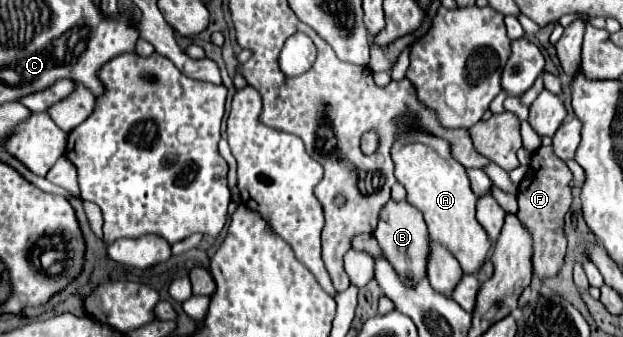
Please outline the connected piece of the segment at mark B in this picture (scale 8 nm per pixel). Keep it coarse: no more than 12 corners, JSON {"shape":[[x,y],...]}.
{"shape":[[389,199],[373,235],[403,277],[425,277],[429,233],[407,201]]}

